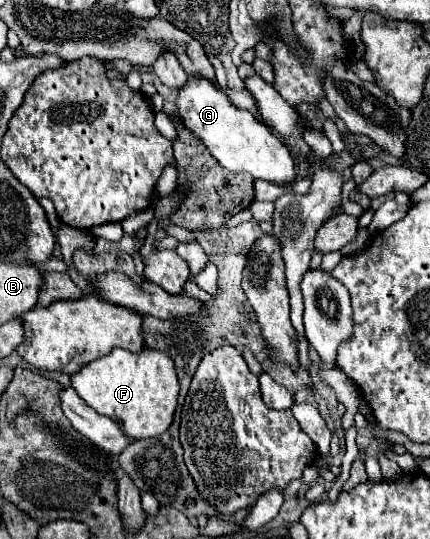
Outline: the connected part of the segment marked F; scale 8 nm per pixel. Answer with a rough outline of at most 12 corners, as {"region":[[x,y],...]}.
{"region":[[116,347],[74,373],[132,439],[162,435],[180,391],[172,357]]}

